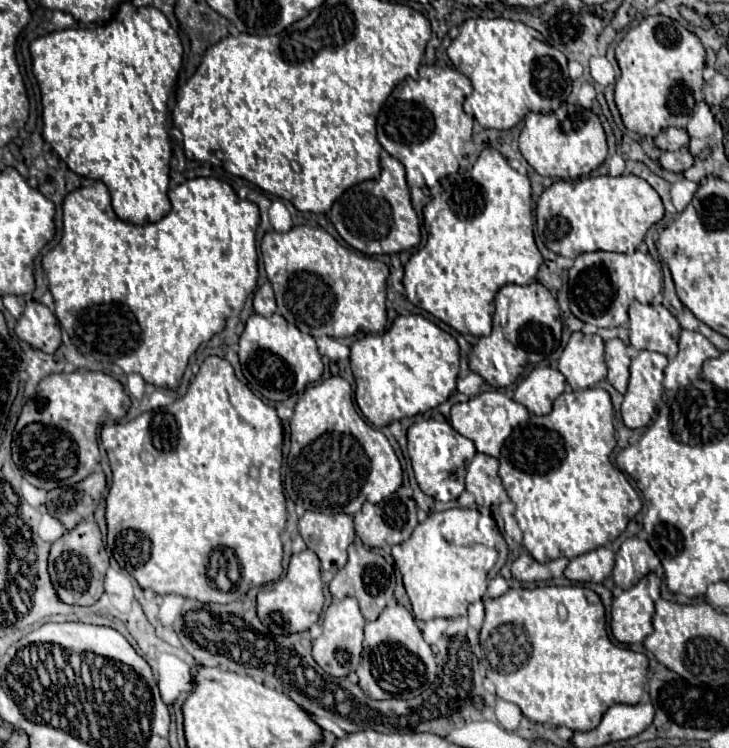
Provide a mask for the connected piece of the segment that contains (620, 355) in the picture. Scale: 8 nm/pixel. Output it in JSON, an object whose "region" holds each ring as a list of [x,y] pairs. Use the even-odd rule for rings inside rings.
{"region":[[[620,338],[606,342],[606,366],[608,366],[606,380],[620,394],[624,394],[626,388],[628,388],[628,378],[630,378],[630,372],[628,372],[630,358],[626,354],[626,344]]]}

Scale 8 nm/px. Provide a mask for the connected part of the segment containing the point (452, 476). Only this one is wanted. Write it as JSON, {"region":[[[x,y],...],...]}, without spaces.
{"region":[[[430,418],[408,428],[408,454],[420,490],[438,502],[452,502],[464,492],[466,468],[476,456],[476,448],[466,436],[454,432],[448,421]]]}

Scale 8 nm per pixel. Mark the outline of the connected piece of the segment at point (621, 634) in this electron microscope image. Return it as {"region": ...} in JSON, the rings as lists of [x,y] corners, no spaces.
{"region":[[[649,573],[636,586],[632,586],[628,590],[622,590],[622,594],[612,600],[610,628],[612,628],[614,638],[618,642],[622,642],[622,644],[642,642],[652,632],[652,614],[655,611],[654,603],[660,597],[660,579],[655,573]]]}

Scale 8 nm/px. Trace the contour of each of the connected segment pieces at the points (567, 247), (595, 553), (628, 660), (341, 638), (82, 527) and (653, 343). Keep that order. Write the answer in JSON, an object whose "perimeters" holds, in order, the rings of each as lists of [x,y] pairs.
{"perimeters":[[[[596,176],[572,182],[558,180],[536,202],[536,230],[548,250],[576,258],[584,252],[608,250],[632,254],[648,228],[664,218],[664,206],[656,190],[638,176]]],[[[602,546],[572,558],[568,568],[564,570],[564,576],[572,582],[600,584],[612,574],[612,566],[614,566],[614,552]]],[[[546,586],[546,588],[534,588],[534,590],[510,588],[506,594],[502,594],[496,600],[484,600],[484,606],[486,606],[486,620],[484,620],[482,630],[480,630],[480,640],[484,646],[486,660],[490,664],[488,678],[494,682],[496,694],[502,700],[516,704],[522,710],[522,714],[526,718],[530,718],[532,722],[550,724],[550,726],[566,726],[574,732],[588,732],[600,724],[604,712],[610,706],[614,706],[614,704],[638,704],[642,700],[644,682],[648,680],[648,658],[646,658],[646,654],[638,654],[638,652],[632,652],[627,647],[621,647],[610,642],[610,638],[606,634],[606,626],[604,626],[604,620],[606,620],[604,606],[602,606],[598,594],[592,592],[590,588],[584,588],[584,586]]],[[[344,598],[344,600],[334,600],[322,620],[322,636],[318,640],[314,640],[314,648],[312,648],[312,658],[316,660],[316,664],[330,676],[336,678],[344,678],[350,672],[356,670],[358,660],[360,660],[360,652],[362,652],[362,638],[364,638],[364,616],[358,608],[358,602],[354,598]]],[[[80,522],[74,530],[66,532],[50,548],[48,574],[56,596],[64,604],[72,606],[92,606],[100,600],[104,592],[104,574],[108,570],[108,554],[102,544],[102,534],[96,522]]],[[[630,304],[630,344],[636,350],[654,350],[674,358],[680,330],[678,320],[662,304]]]]}

